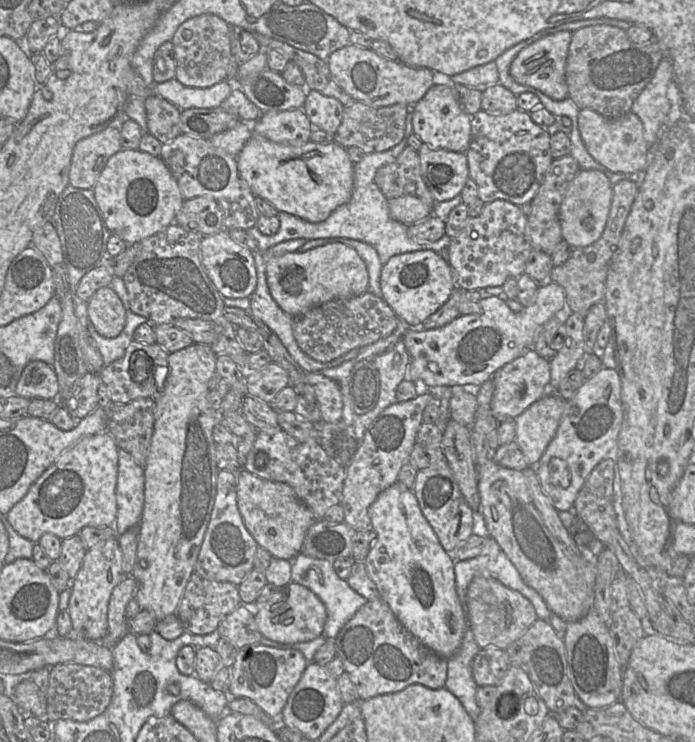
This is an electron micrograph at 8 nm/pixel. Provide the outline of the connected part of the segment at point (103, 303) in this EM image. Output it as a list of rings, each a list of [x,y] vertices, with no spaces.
[[[110,287],[98,289],[87,302],[88,319],[105,338],[117,337],[126,323],[125,308],[117,293]]]

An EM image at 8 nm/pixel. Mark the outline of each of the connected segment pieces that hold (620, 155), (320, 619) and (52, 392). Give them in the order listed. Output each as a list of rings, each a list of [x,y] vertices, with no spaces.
[[[580,109],[578,129],[589,154],[608,170],[616,173],[645,172],[650,147],[644,139],[643,123],[632,111],[618,118],[605,118],[592,109]]]
[[[290,582],[277,588],[266,603],[257,606],[255,621],[260,632],[267,639],[289,644],[312,641],[323,635],[327,619],[325,605],[313,591],[299,583]]]
[[[43,361],[29,362],[16,385],[15,394],[27,399],[56,400],[60,385],[52,366]]]

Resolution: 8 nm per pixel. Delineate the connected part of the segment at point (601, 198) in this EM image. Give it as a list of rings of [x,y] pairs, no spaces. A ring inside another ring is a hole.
[[[581,169],[570,182],[560,206],[559,219],[562,237],[573,248],[589,246],[601,237],[611,207],[612,188],[608,177],[595,169]]]

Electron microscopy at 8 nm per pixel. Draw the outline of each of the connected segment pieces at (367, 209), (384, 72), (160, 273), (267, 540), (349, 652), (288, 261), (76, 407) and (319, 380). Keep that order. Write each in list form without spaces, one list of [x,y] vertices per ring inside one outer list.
[[[409,109],[403,140],[387,151],[365,154],[360,162],[354,164],[354,186],[351,198],[347,203],[338,207],[326,220],[318,223],[308,222],[295,215],[278,211],[280,228],[276,234],[264,235],[256,226],[246,230],[256,240],[258,250],[266,251],[278,243],[295,239],[348,238],[372,245],[376,249],[381,263],[385,265],[393,256],[399,254],[419,250],[432,250],[439,253],[442,249],[448,248],[451,237],[447,234],[435,242],[411,238],[408,234],[410,225],[404,225],[390,217],[388,199],[381,193],[374,181],[377,170],[397,159],[408,145],[408,138],[412,133],[414,133],[412,111]]]
[[[351,43],[334,51],[327,63],[336,83],[356,102],[363,102],[371,107],[394,104],[412,106],[434,85],[432,70],[425,67],[410,67],[401,61],[384,58],[370,48]]]
[[[172,223],[163,231],[137,243],[134,261],[123,275],[132,312],[148,319],[152,325],[173,325],[179,318],[200,318],[216,327],[216,339],[210,345],[216,355],[228,355],[246,377],[251,372],[249,353],[240,344],[235,326],[223,314],[223,297],[205,272],[200,244],[203,236]]]
[[[244,468],[237,472],[237,505],[259,547],[278,559],[293,560],[301,553],[307,530],[318,520],[291,486],[260,478]]]
[[[380,597],[367,601],[342,627],[334,639],[336,654],[356,687],[359,701],[397,693],[412,684],[430,689],[445,687],[447,659],[425,646],[397,619]]]
[[[339,242],[328,243],[302,253],[290,252],[273,257],[266,263],[266,277],[272,298],[285,313],[294,318],[315,306],[359,296],[369,289],[365,262],[356,250]]]
[[[86,373],[76,381],[67,393],[66,406],[71,416],[81,420],[93,412],[98,404],[98,388],[102,384],[99,374]]]
[[[306,372],[304,382],[310,385],[319,402],[322,423],[341,421],[343,401],[338,384],[320,373]]]

